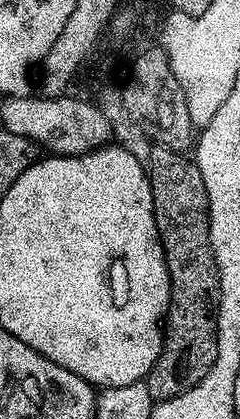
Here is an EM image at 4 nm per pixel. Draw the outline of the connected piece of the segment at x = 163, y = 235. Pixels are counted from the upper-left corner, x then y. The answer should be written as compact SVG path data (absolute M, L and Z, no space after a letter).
M154 147L148 160L150 186L152 187L152 207L158 228L158 238L166 256L166 268L170 280L170 306L164 314L164 336L162 354L156 359L152 371L146 376L145 384L154 403L167 401L184 391L198 389L201 381L214 372L216 363L216 335L218 334L218 310L222 300L222 272L218 270L216 255L210 242L210 219L212 211L208 207L206 180L200 179L200 171L193 160L190 161L177 149Z

